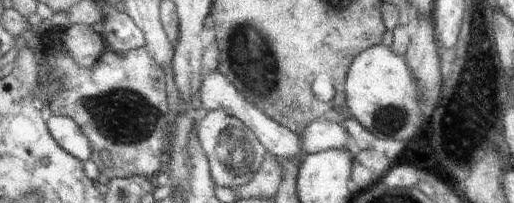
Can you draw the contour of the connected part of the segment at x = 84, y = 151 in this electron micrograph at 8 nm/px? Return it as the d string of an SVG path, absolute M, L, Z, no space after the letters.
M49 114L46 116L46 123L51 135L72 156L81 161L91 157L91 146L87 136L69 116Z

